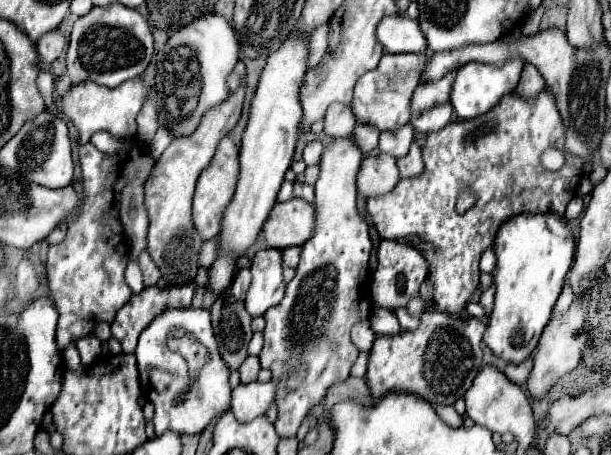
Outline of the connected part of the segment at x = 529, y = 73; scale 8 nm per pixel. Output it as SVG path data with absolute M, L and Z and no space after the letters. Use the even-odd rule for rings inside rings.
M526 64L522 70L522 78L516 88L516 94L522 98L536 98L542 90L546 90L546 82L544 82L542 74L538 74L536 66Z

